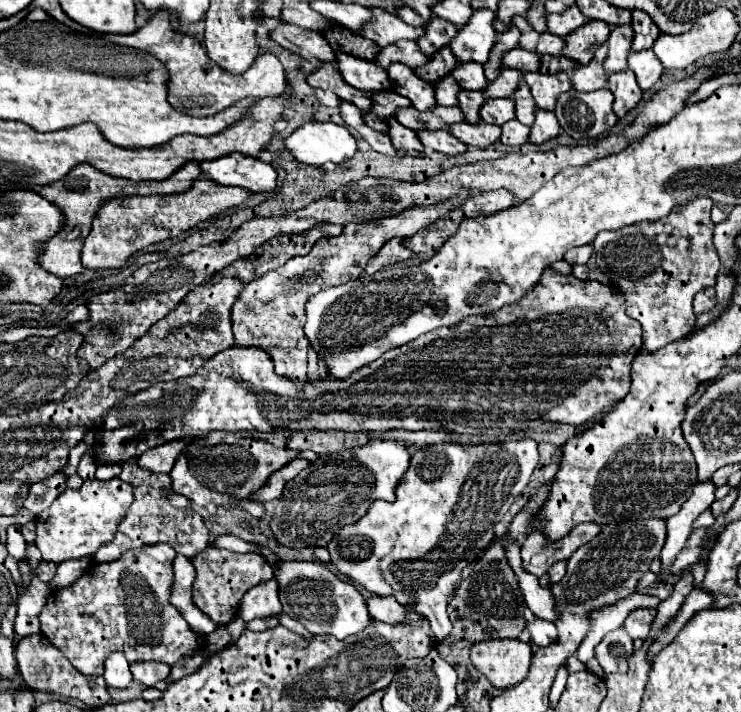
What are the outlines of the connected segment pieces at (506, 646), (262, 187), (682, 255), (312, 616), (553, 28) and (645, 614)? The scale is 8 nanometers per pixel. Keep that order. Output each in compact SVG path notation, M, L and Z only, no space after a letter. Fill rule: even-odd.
M518 639L480 641L470 649L470 661L474 667L498 689L520 683L528 675L530 659L532 645Z
M232 153L208 163L200 163L202 173L220 185L244 187L252 193L272 191L276 187L276 171L272 165L262 163L256 157Z
M708 197L692 199L666 219L640 221L620 231L602 231L594 239L596 265L608 283L622 291L626 315L642 325L642 347L648 351L688 335L696 321L692 311L694 293L716 283L720 257L712 243L710 209L712 201ZM612 261L622 261L622 269L614 271Z
M280 561L274 575L280 583L280 601L284 613L302 623L312 635L334 635L336 639L344 639L364 631L374 621L362 593L354 585L338 579L324 565Z
M576 5L568 7L568 11L564 13L546 13L546 25L548 25L548 31L554 33L554 35L568 35L572 33L574 29L578 29L582 23L584 23L584 15L578 11Z
M636 609L624 621L624 629L632 639L646 639L654 619L656 619L656 609Z

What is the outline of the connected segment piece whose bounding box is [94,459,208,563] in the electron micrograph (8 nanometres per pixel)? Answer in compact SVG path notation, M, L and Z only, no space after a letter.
M128 459L128 463L120 463L120 467L122 467L120 479L134 485L134 503L126 511L124 523L118 525L118 533L114 541L100 547L100 551L96 551L94 555L94 561L112 563L128 551L138 551L138 547L146 547L154 543L168 543L176 553L182 553L186 557L194 557L196 553L208 547L208 529L202 517L194 509L176 509L170 503L168 493L172 491L172 479L168 473L154 475L152 471L142 469L136 463L136 459Z

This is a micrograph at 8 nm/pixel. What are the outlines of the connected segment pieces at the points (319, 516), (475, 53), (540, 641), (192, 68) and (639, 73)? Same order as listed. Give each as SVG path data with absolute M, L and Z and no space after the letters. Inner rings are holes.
M368 441L364 447L352 449L352 451L340 451L328 457L320 457L310 463L308 469L304 469L296 479L292 479L278 505L274 511L274 517L270 519L270 529L276 535L276 541L288 547L326 547L328 541L348 523L356 523L366 509L370 507L372 501L384 499L384 501L394 501L396 487L406 473L410 465L410 455L404 445L396 441Z
M476 9L472 13L472 19L464 27L458 27L456 37L448 43L456 59L476 61L476 63L488 61L488 53L496 39L492 19L494 19L494 11Z
M538 617L532 619L532 621L528 621L526 623L526 629L530 633L532 643L536 643L538 647L546 647L546 645L554 643L556 641L556 635L558 635L554 623L548 623L548 621L538 619Z
M160 11L160 31L140 31L136 29L130 35L120 35L120 45L132 47L138 51L148 51L154 55L164 69L170 73L168 79L168 103L176 111L184 111L192 117L208 117L216 115L218 111L224 111L232 103L244 97L278 97L286 91L286 73L280 63L280 59L274 53L262 53L252 63L252 67L242 75L232 75L222 71L216 63L210 67L210 59L204 51L204 47L188 35L182 35L172 29L170 17L166 11Z
M634 51L628 57L628 67L634 71L638 87L642 91L650 89L662 75L662 63L656 59L654 51Z

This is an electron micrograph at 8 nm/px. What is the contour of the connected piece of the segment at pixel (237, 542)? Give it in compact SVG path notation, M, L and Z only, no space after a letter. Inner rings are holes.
M220 535L216 541L214 541L214 547L216 549L230 549L230 551L238 551L238 553L244 553L244 551L256 551L252 543L246 543L234 535Z

